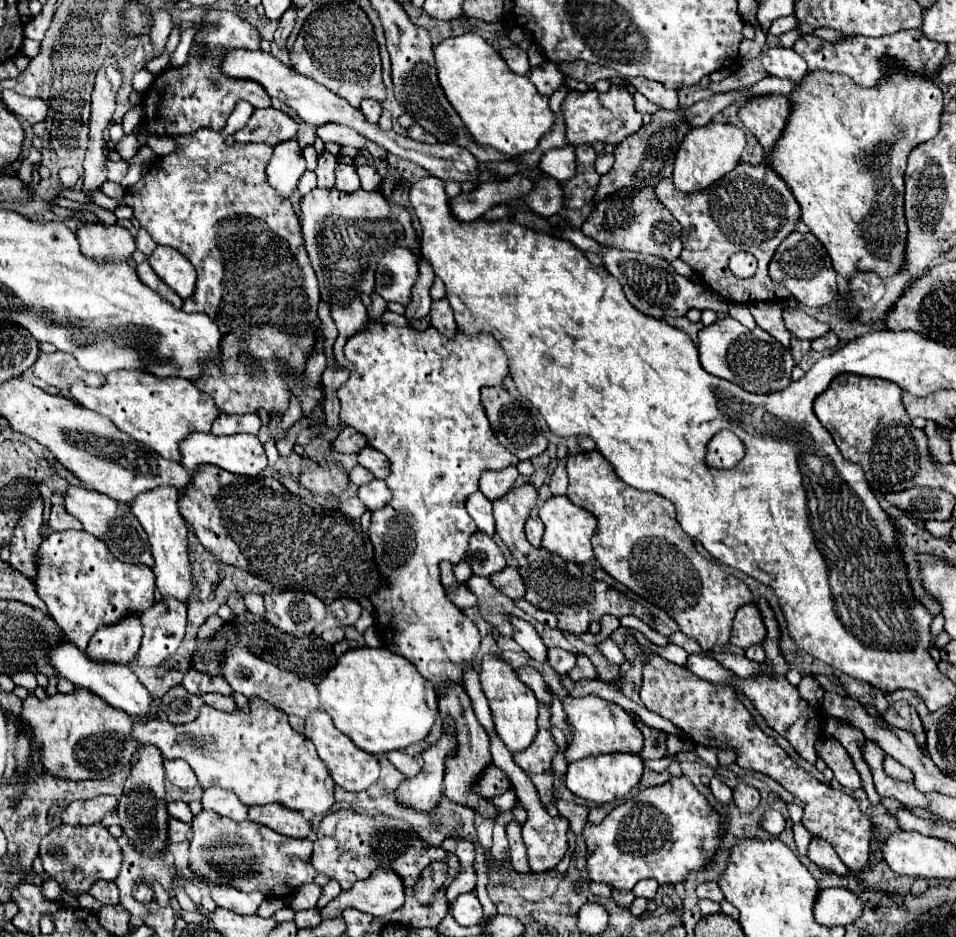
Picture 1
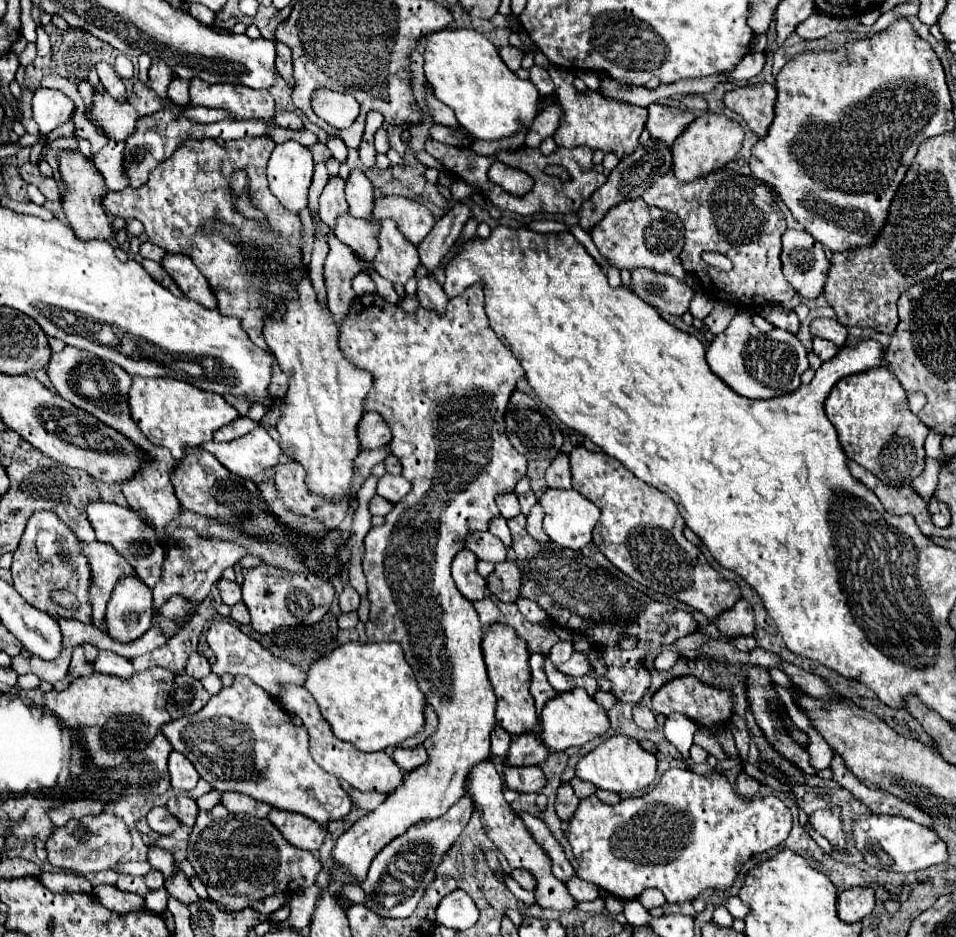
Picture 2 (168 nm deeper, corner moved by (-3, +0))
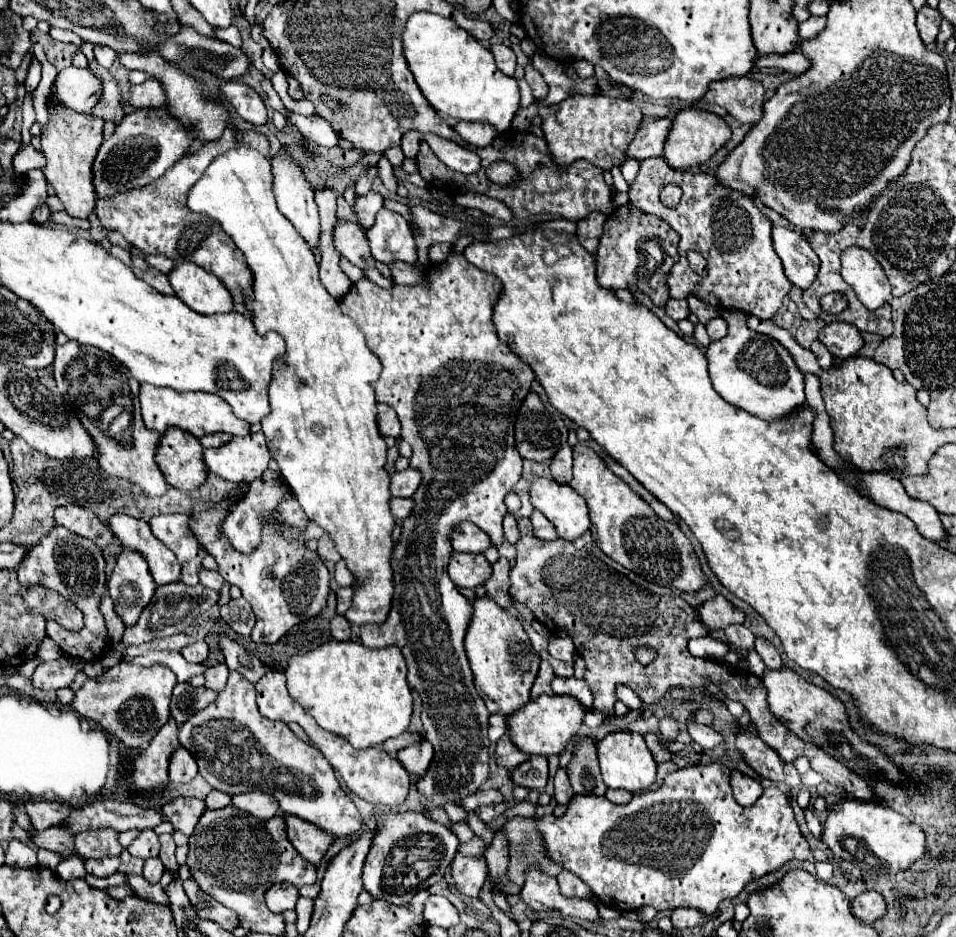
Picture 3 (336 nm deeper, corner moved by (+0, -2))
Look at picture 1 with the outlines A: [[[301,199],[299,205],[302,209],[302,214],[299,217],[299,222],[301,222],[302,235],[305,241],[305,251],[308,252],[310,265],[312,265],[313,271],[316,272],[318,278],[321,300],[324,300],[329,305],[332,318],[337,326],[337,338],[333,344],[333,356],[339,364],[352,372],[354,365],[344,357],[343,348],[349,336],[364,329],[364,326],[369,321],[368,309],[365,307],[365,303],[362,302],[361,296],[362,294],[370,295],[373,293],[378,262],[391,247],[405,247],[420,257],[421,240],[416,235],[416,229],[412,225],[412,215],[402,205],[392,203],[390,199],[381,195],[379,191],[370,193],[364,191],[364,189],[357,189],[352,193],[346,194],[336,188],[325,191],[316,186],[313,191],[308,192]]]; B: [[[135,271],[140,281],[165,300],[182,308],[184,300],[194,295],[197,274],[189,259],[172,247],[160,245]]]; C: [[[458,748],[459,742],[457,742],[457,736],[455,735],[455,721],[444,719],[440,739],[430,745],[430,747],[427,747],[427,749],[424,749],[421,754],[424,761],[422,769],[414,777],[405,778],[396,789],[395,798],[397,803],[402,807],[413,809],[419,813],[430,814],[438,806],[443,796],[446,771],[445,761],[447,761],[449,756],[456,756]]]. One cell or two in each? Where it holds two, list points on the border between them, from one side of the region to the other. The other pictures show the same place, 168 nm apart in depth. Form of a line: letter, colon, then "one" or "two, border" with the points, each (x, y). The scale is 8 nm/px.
A: one
B: two, border (147, 259), (151, 268), (183, 300)
C: one

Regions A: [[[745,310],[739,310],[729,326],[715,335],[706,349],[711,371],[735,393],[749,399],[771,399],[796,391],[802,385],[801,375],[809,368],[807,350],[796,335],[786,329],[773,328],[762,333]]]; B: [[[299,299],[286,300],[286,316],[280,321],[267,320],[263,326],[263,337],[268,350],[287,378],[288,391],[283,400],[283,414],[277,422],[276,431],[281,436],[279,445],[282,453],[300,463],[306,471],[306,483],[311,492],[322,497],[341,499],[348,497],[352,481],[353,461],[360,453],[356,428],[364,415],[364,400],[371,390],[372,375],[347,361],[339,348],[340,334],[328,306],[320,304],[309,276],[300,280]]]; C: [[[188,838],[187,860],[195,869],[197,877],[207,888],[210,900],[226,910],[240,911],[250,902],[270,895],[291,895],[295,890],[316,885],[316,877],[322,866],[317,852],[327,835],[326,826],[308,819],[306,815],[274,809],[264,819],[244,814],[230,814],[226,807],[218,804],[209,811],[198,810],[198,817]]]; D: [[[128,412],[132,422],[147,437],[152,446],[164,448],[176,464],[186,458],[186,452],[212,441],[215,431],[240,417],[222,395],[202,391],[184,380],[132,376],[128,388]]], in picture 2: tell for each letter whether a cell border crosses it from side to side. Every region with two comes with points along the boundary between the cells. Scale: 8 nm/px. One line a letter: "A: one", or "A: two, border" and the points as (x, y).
A: one
B: one
C: two, border (267, 818), (288, 842), (316, 853)
D: one

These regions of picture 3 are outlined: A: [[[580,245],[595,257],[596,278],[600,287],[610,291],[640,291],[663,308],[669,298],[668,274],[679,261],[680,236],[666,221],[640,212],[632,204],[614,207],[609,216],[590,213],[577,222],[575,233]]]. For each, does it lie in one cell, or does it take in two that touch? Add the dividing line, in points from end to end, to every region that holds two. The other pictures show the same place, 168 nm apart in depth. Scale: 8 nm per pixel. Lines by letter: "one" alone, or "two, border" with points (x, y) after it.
A: two, border (607, 216), (602, 226), (602, 234), (596, 249), (596, 257)

